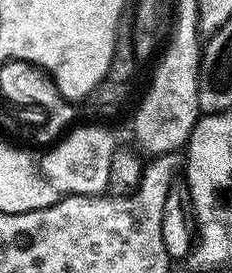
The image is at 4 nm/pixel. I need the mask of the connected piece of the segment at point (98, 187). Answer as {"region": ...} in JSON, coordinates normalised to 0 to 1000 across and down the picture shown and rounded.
{"region":[[[453,451],[418,454],[435,458],[323,462],[250,531],[220,535],[181,575],[168,575],[177,637],[237,681],[250,711],[293,714],[319,707],[323,714],[392,714],[414,722],[466,696],[470,645],[478,641],[478,582],[483,568],[496,564],[513,516],[509,505],[487,505],[483,480],[453,462]]]}

